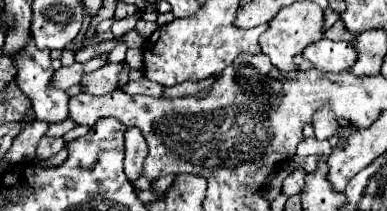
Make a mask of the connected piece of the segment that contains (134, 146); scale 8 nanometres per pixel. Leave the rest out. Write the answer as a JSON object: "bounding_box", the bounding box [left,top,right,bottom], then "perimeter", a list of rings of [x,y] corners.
{"bounding_box":[124,127,148,181],"perimeter":[[[138,127],[126,129],[126,157],[124,157],[124,173],[130,181],[142,175],[142,163],[148,155],[146,139]]]}

